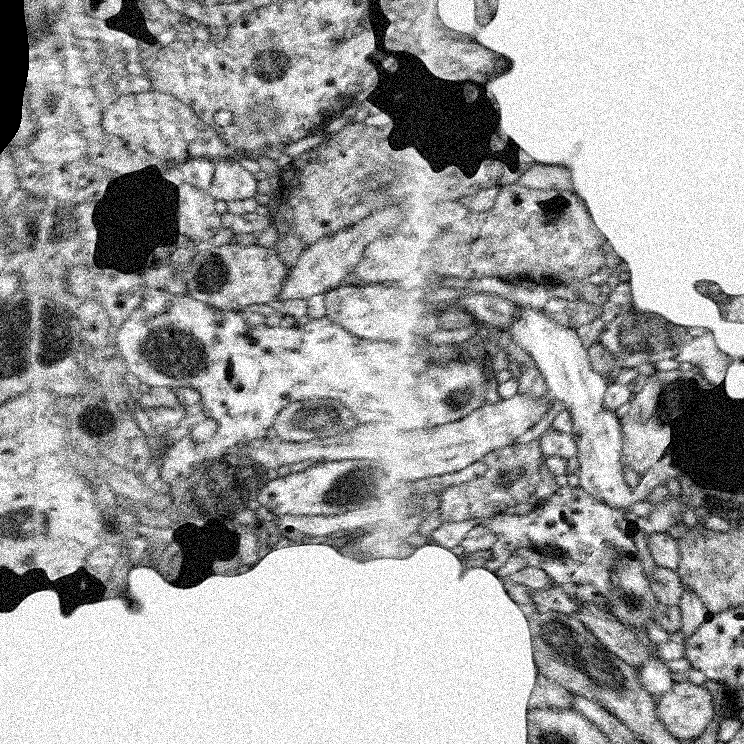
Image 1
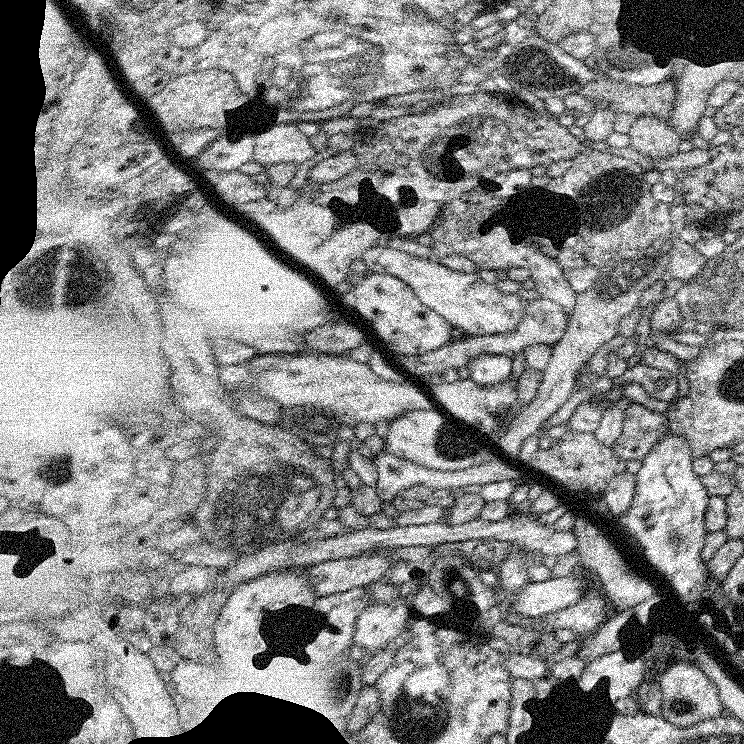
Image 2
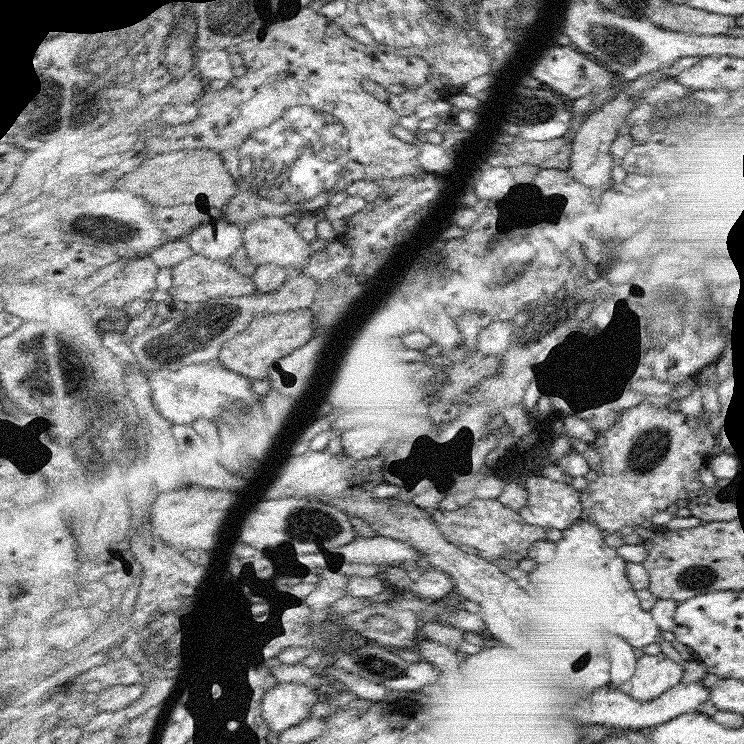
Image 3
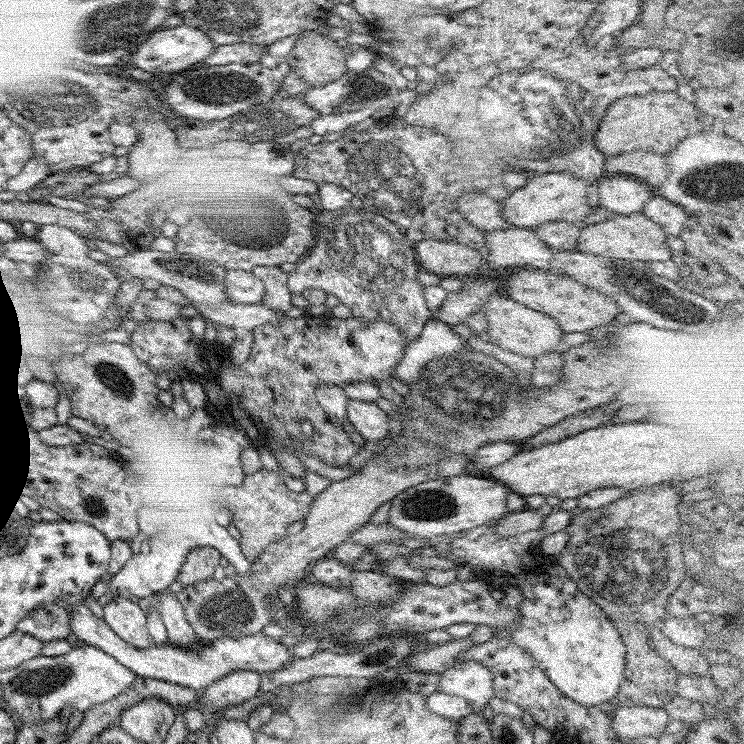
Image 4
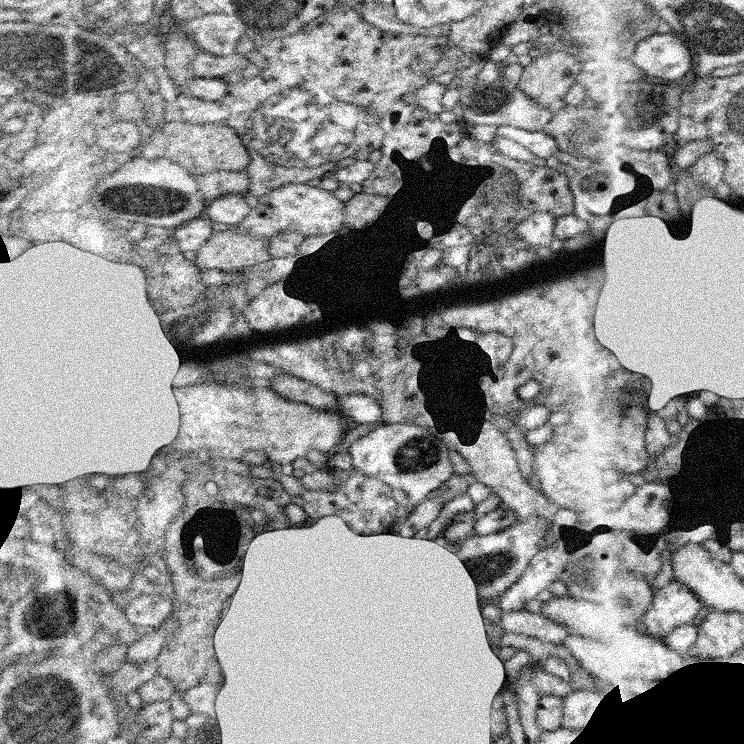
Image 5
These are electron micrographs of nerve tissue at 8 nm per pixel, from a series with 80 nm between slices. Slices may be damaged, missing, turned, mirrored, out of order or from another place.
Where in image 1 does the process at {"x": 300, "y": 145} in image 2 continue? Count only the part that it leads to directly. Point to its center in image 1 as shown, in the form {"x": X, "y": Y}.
{"x": 230, "y": 182}

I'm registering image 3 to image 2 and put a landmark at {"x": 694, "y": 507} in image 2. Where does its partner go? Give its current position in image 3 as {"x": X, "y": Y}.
{"x": 622, "y": 569}

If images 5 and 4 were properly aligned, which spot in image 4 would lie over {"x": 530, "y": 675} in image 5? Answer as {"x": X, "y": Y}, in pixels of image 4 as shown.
{"x": 293, "y": 720}

